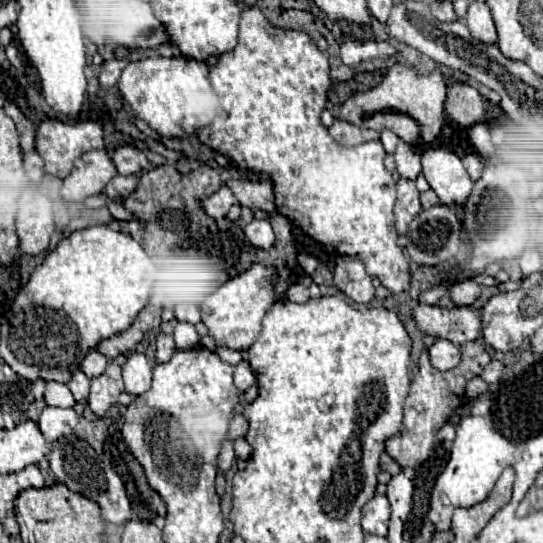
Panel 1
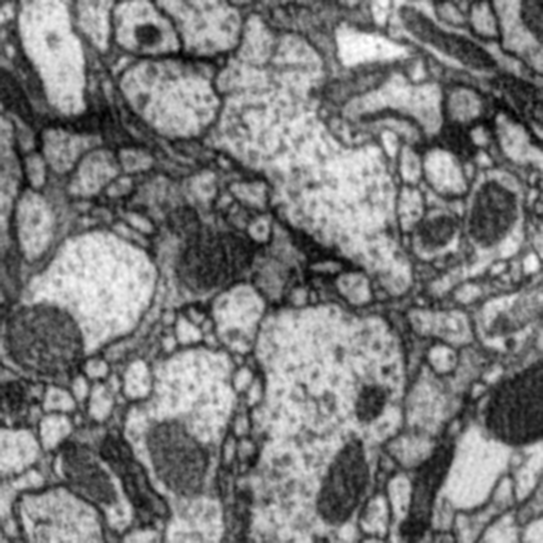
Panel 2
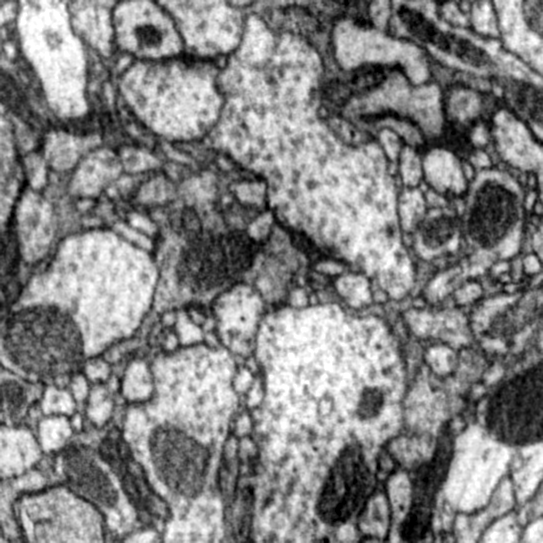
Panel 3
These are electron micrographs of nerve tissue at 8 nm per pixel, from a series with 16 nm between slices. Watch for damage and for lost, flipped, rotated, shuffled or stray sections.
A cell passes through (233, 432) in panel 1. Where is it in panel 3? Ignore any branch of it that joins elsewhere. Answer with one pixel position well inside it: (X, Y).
(243, 426)

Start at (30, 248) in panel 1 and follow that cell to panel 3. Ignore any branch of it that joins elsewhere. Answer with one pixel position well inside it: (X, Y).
(35, 221)

